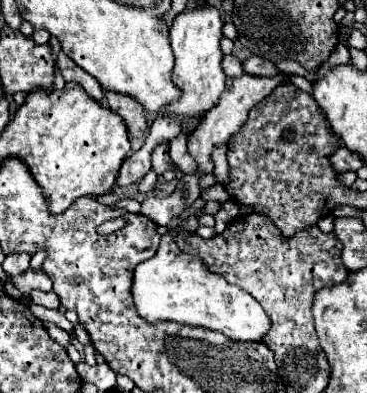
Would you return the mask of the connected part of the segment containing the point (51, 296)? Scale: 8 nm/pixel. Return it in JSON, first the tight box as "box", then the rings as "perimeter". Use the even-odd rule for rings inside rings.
{"box":[31,291,59,309],"perimeter":[[[31,291],[31,299],[33,303],[37,305],[43,305],[43,307],[49,307],[49,309],[59,309],[59,297],[51,291],[51,293],[41,293],[41,291]]]}

